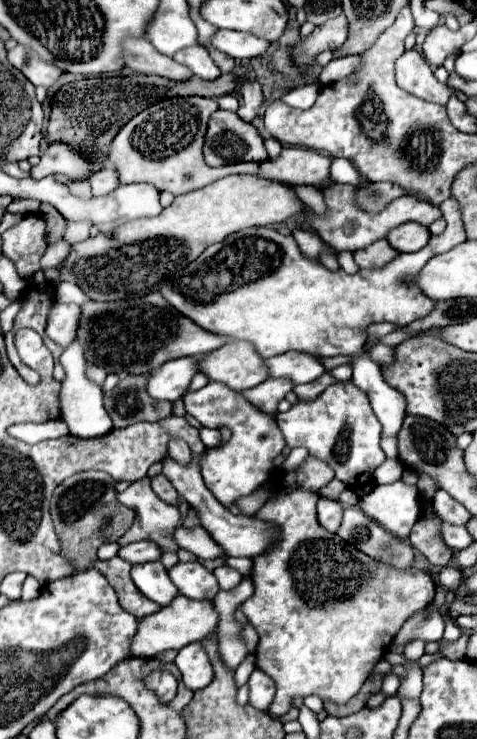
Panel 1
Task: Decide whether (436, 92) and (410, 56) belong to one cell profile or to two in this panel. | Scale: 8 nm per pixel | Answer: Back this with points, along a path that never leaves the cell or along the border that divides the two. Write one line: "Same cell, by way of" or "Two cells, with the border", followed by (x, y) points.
Same cell, by way of (420, 76)

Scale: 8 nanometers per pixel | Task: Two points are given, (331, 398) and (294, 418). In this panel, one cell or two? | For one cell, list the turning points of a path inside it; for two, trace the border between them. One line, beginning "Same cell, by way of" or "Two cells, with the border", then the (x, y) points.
Same cell, by way of (335, 424), (294, 421)

